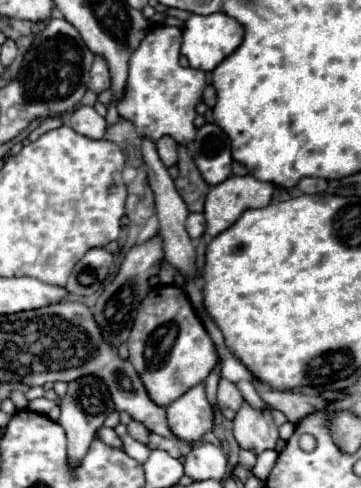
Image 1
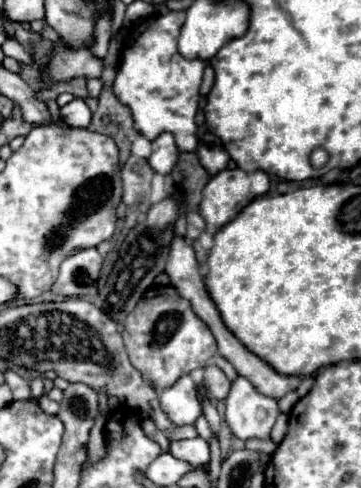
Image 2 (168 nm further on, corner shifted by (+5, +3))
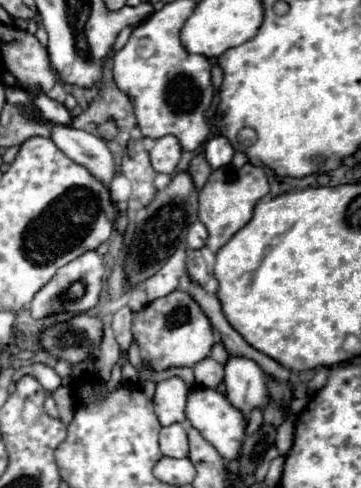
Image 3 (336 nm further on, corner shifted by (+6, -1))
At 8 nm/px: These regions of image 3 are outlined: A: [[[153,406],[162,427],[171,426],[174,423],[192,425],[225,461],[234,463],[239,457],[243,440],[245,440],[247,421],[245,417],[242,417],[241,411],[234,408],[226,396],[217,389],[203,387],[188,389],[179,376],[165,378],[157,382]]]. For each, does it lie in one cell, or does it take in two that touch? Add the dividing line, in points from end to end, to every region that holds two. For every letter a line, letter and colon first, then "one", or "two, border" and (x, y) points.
A: two, border (189, 389), (185, 404), (187, 423)

